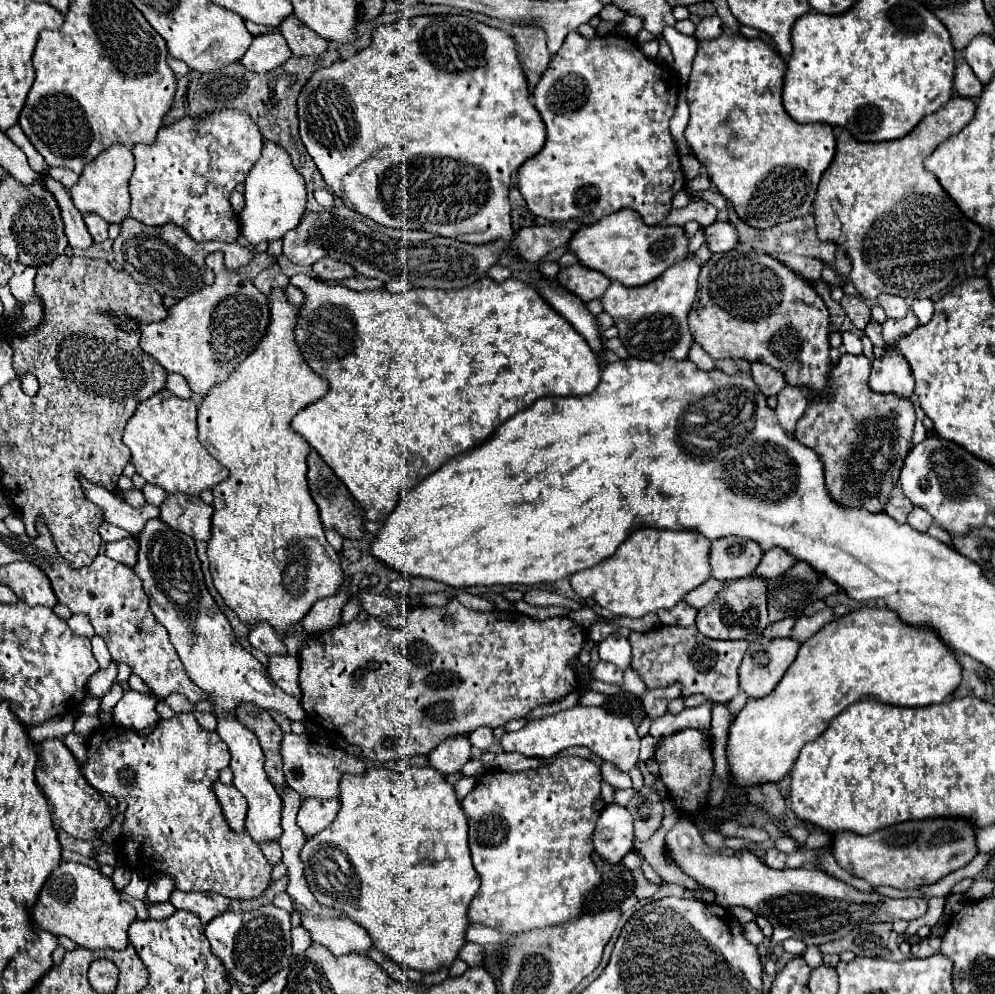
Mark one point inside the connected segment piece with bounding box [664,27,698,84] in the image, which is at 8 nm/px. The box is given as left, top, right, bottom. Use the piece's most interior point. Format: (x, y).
(683, 48)

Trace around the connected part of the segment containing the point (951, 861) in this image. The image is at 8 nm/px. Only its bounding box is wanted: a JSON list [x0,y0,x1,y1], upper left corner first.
[832,820,978,890]

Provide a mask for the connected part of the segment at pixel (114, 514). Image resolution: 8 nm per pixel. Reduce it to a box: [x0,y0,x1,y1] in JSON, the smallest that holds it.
[82,480,160,537]

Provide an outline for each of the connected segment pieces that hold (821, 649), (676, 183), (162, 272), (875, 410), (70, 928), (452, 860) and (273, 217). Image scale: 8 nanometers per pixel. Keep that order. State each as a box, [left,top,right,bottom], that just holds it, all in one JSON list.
[[726,608,962,788],[518,30,686,226],[114,218,252,300],[794,354,916,512],[32,862,136,950],[300,766,480,974],[238,142,306,244]]

